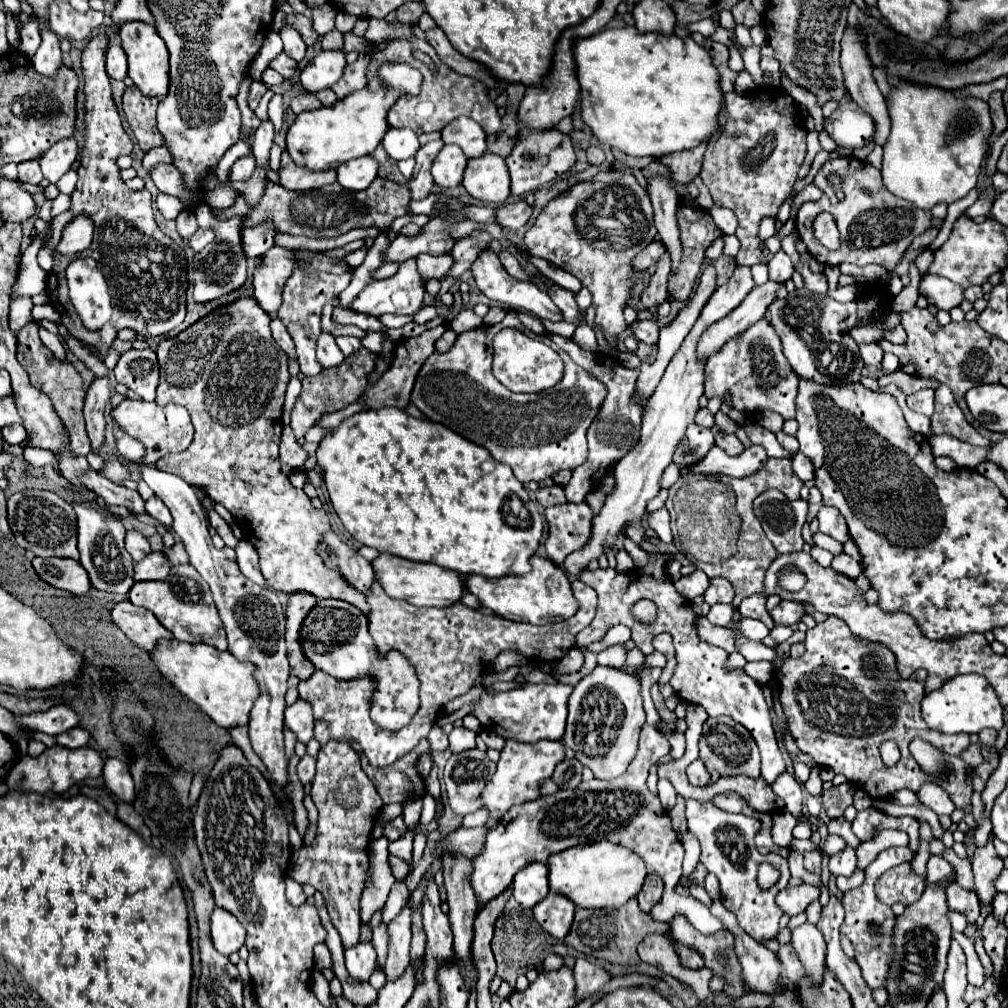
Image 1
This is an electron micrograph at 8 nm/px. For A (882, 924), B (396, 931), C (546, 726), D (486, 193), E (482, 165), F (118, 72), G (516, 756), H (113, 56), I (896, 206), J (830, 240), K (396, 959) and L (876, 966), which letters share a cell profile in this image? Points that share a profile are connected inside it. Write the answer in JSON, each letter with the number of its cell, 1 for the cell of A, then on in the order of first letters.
{"A":1,"B":2,"C":3,"D":4,"E":4,"F":5,"G":6,"H":5,"I":7,"J":8,"K":2,"L":1}

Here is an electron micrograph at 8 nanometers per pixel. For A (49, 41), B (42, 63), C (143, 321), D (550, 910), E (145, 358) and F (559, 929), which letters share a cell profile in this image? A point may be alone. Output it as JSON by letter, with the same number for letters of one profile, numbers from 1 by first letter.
{"A":1,"B":1,"C":2,"D":3,"E":4,"F":3}

